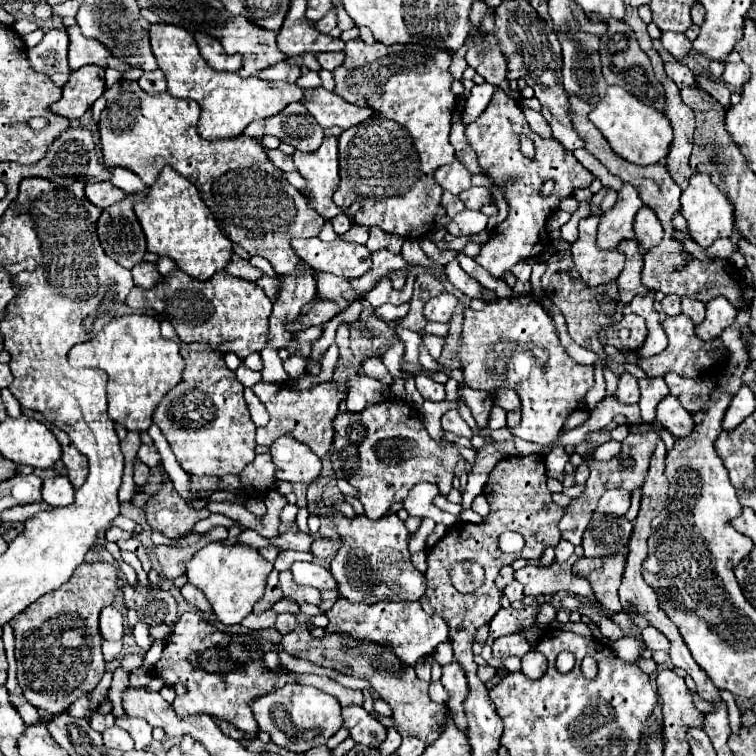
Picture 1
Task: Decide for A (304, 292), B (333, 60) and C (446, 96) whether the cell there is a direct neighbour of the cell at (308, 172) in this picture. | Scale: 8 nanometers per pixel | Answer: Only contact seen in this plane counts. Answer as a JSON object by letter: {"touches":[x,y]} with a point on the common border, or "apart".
{"A":"apart","B":"apart","C":{"touches":[339,177]}}

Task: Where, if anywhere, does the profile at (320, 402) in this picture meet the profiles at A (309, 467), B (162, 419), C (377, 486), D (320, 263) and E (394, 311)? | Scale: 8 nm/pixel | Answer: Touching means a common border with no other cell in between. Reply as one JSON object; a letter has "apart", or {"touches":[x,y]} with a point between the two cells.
{"A":{"touches":[297,440]},"B":{"touches":[255,435]},"C":{"touches":[334,430]},"D":"apart","E":"apart"}

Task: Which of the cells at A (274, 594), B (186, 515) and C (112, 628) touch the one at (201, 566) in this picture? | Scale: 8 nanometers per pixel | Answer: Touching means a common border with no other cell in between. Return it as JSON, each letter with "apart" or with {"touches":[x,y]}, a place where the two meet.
{"A":{"touches":[264,591]},"B":"apart","C":"apart"}

